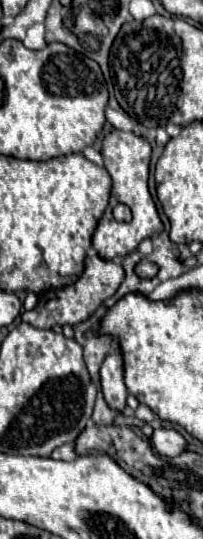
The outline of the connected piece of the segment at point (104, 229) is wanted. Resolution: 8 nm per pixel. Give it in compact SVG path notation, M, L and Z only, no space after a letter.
M111 130L105 140L103 140L103 148L101 148L103 160L105 160L105 168L113 178L113 192L111 192L111 206L115 206L113 202L123 202L131 208L133 212L133 220L127 224L117 222L111 216L111 206L105 210L105 214L101 216L95 234L93 234L93 248L97 250L97 254L101 258L115 258L115 256L127 256L129 252L133 252L137 248L137 244L153 234L159 234L163 230L163 224L159 220L157 208L153 204L153 198L149 194L149 158L151 158L151 146L145 138L135 136L133 132L121 132L121 130Z

